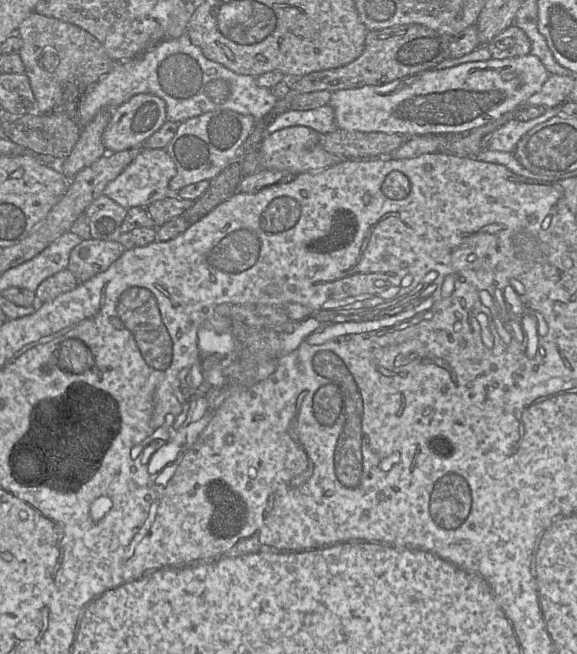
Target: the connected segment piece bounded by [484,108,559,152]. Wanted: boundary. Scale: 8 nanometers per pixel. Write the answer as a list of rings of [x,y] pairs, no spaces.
[[[559,108],[546,109],[542,115],[525,122],[509,120],[495,130],[486,140],[484,149],[501,152],[514,152],[519,140],[533,127],[546,122],[559,114]]]

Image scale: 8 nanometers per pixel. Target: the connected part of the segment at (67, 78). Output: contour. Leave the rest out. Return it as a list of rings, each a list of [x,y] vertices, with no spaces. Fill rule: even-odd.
[[[34,11],[21,22],[16,34],[22,40],[22,46],[18,54],[24,64],[24,73],[29,78],[36,99],[36,112],[38,113],[48,114],[55,111],[62,104],[62,94],[64,90],[68,89],[67,82],[70,82],[77,92],[82,92],[85,88],[97,82],[116,63],[107,54],[99,40],[84,29],[75,24]]]

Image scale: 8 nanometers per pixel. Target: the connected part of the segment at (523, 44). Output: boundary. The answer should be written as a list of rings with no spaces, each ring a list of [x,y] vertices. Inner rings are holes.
[[[512,25],[495,36],[487,45],[493,59],[507,59],[530,54],[531,41],[526,33]]]

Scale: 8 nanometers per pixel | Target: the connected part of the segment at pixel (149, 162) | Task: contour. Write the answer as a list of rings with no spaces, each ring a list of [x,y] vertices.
[[[140,148],[132,162],[104,188],[103,194],[126,209],[147,208],[152,202],[170,193],[169,182],[176,174],[176,166],[163,148]]]

